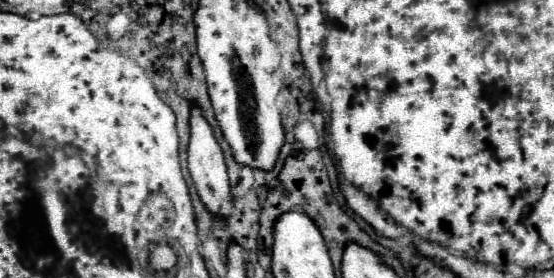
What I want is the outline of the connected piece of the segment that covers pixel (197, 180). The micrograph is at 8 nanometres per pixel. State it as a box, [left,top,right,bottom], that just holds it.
[189,105,231,215]

